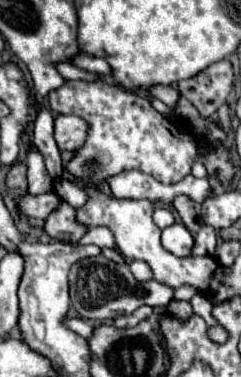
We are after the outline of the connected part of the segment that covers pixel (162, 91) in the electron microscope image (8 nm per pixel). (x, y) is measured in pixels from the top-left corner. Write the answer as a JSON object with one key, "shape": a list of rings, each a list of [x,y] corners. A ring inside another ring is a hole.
{"shape":[[[166,85],[152,87],[152,89],[150,89],[150,93],[152,93],[156,99],[160,99],[162,103],[166,103],[166,105],[168,105],[172,111],[176,109],[178,99],[180,99],[180,93],[178,93],[176,89],[172,89],[172,87],[166,87]]]}

